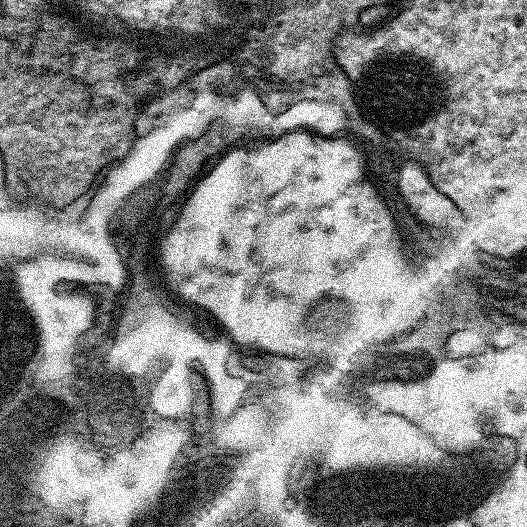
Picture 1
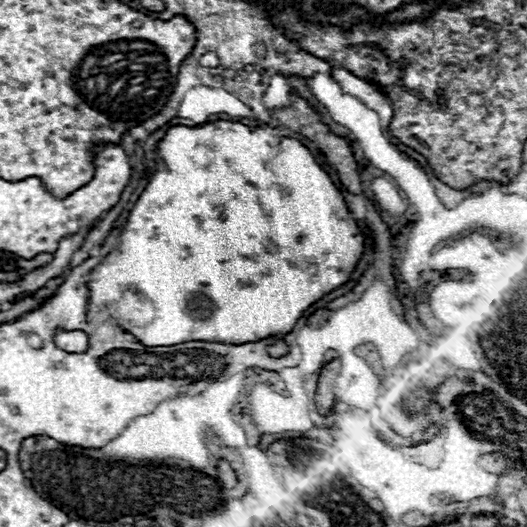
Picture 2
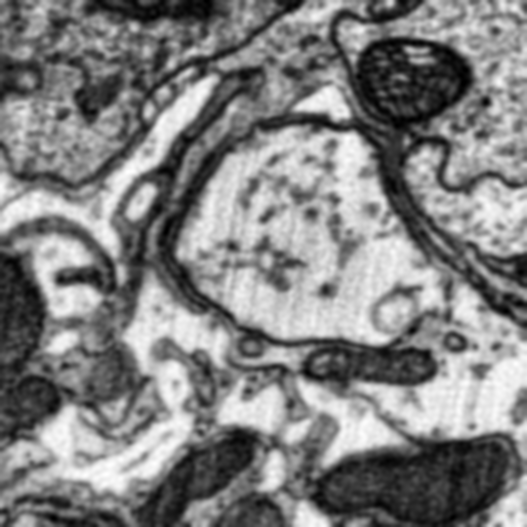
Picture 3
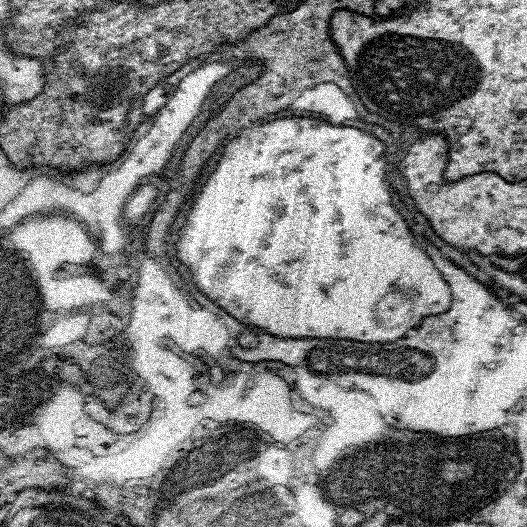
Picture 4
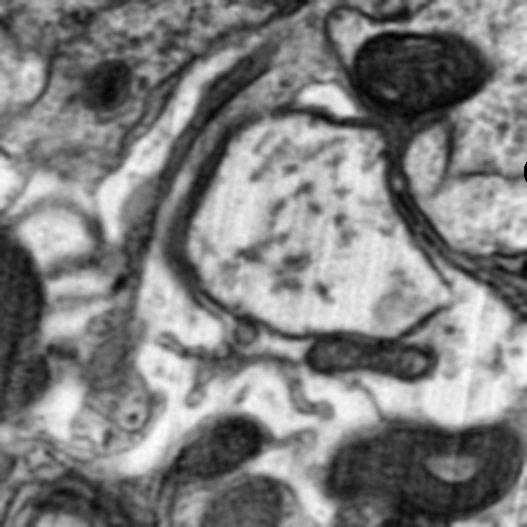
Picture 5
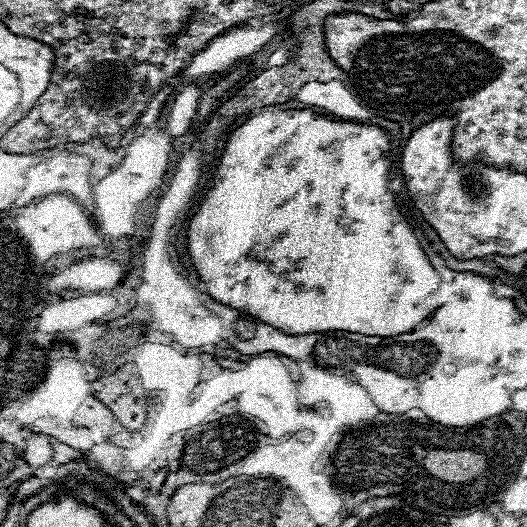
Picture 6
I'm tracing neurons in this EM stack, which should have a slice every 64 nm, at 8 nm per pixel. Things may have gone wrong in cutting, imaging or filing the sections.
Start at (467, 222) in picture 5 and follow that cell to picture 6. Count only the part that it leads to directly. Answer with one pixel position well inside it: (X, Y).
(478, 211)

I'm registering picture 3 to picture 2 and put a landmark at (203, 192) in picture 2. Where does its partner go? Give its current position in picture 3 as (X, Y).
(328, 197)

